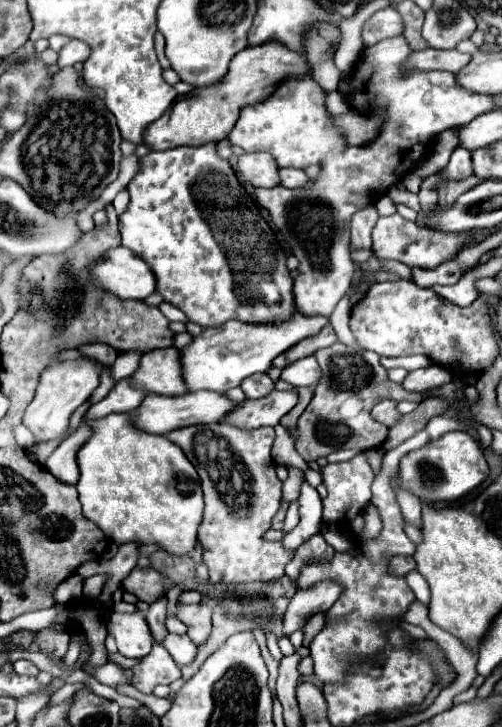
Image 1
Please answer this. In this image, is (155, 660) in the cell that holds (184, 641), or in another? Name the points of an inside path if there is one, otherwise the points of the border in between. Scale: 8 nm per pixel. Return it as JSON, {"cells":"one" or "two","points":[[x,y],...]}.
{"cells":"two","points":[[163,644],[168,653],[174,658],[174,661],[179,665],[179,668],[181,668]]}

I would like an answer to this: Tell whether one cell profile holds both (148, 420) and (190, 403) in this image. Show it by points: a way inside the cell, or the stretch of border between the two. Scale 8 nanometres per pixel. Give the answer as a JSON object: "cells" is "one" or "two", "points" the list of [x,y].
{"cells":"one","points":[[166,410]]}

